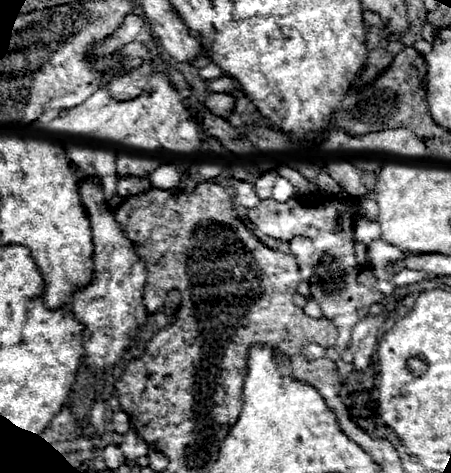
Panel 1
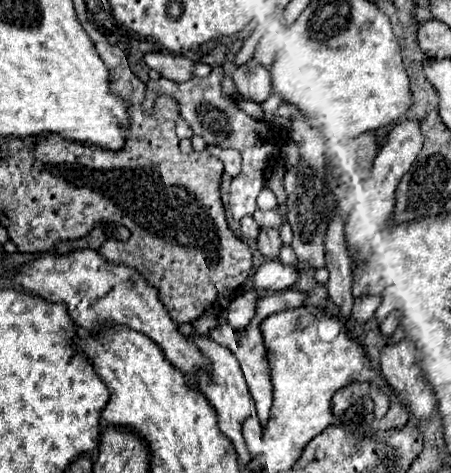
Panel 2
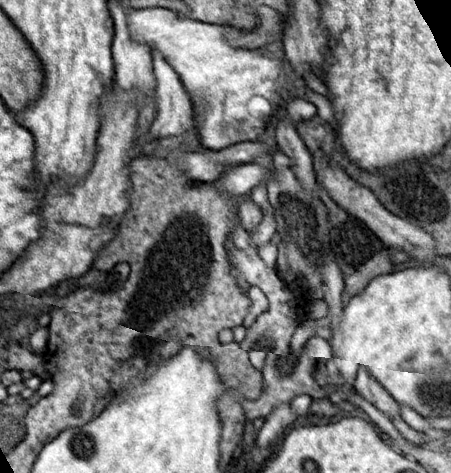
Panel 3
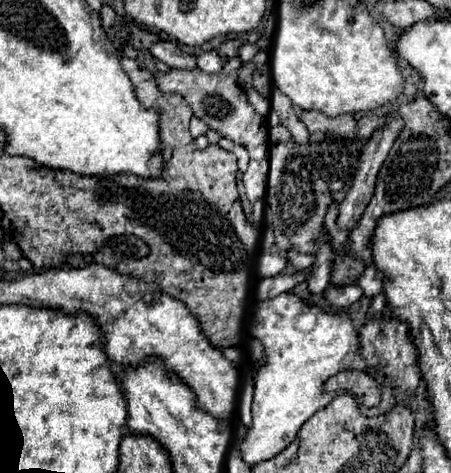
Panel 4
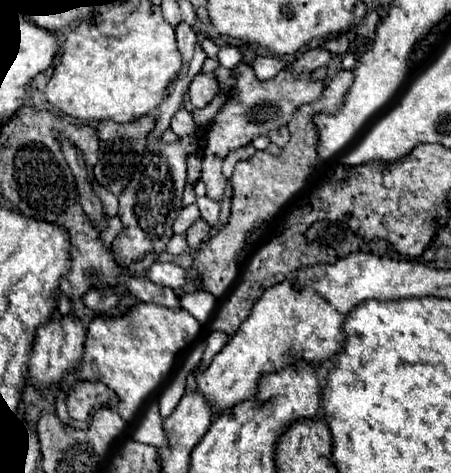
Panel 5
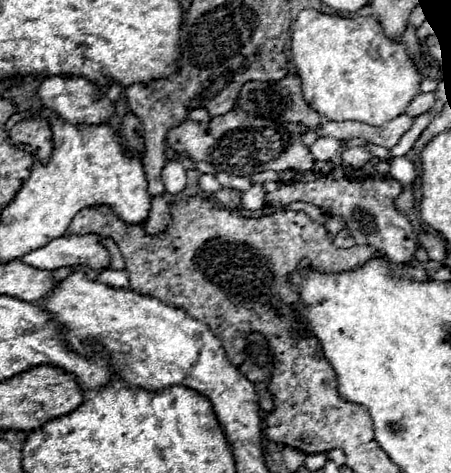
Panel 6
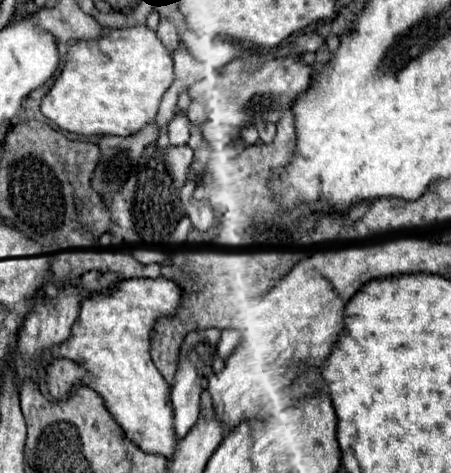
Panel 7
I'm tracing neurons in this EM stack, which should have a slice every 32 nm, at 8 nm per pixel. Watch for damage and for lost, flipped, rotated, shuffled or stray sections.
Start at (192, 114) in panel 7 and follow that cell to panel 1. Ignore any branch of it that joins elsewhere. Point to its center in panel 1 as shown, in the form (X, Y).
(386, 261)

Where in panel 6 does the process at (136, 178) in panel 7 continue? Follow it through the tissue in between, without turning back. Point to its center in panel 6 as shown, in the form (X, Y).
(239, 143)

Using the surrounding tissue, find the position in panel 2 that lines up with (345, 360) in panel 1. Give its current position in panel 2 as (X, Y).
(150, 77)

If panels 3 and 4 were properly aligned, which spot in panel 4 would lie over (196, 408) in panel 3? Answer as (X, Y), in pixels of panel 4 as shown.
(118, 113)

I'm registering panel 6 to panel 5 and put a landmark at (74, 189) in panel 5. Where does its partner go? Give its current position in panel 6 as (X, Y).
(225, 67)

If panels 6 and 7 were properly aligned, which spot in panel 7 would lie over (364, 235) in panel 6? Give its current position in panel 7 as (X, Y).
(270, 110)

